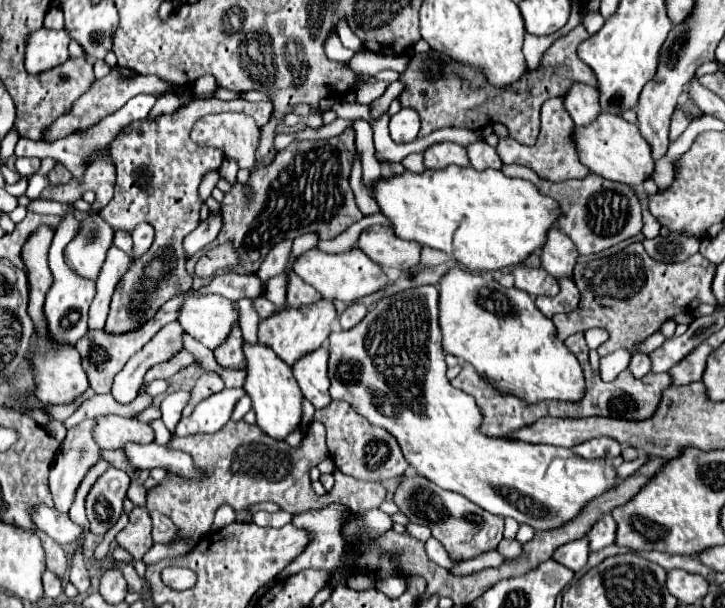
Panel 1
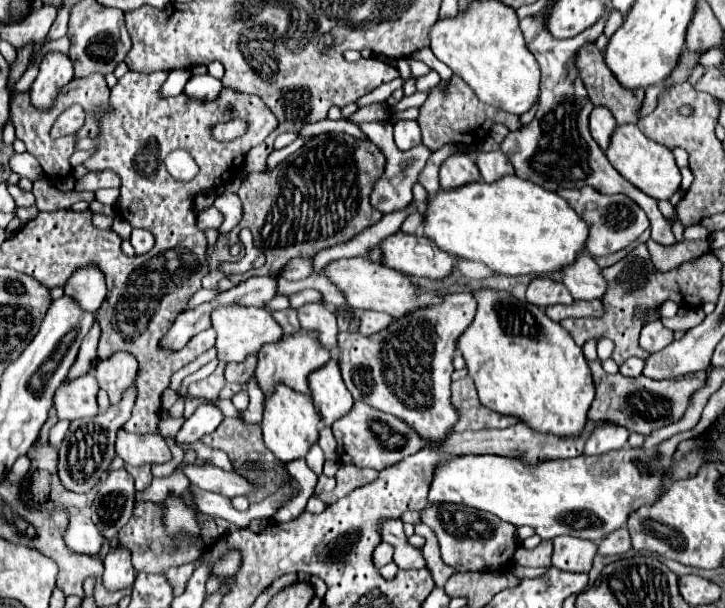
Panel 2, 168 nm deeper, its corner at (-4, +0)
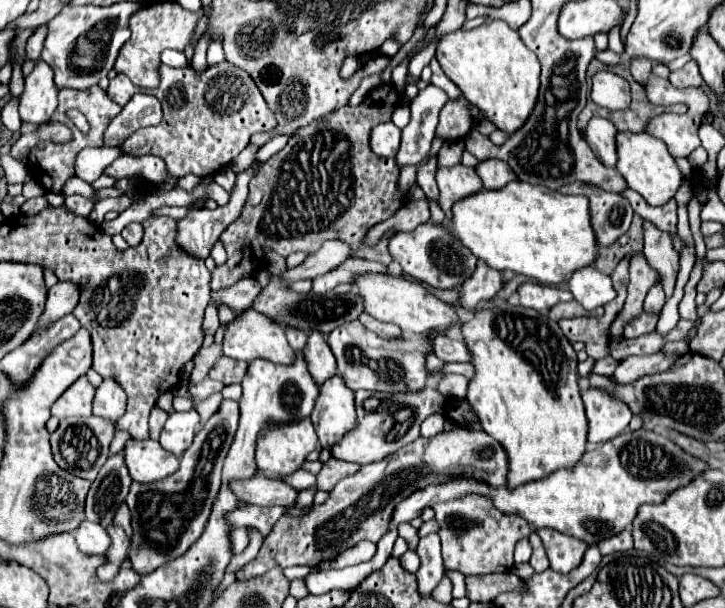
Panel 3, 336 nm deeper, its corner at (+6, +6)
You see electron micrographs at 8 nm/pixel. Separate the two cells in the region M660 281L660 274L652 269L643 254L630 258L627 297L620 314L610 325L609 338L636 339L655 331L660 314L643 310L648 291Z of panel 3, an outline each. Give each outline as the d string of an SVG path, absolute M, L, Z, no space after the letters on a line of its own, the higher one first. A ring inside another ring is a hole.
M637 253L630 258L627 297L620 314L614 318L612 325L610 325L610 339L623 337L624 325L641 315L648 291L659 281L660 274L652 269L643 254Z
M643 310L635 320L628 321L628 324L624 325L622 335L625 339L636 339L642 335L648 335L655 331L659 317L659 313Z

